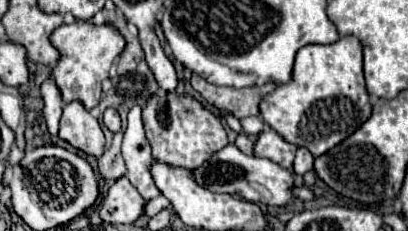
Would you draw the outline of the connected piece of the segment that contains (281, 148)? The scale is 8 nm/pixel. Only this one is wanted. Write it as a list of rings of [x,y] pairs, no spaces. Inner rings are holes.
[[[264,129],[256,143],[254,143],[254,155],[262,157],[262,159],[270,159],[282,167],[292,165],[294,161],[294,153],[296,153],[296,145],[284,141],[276,131],[272,129]]]

